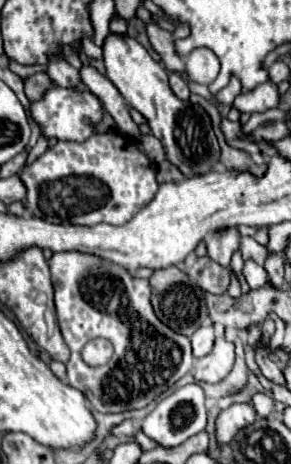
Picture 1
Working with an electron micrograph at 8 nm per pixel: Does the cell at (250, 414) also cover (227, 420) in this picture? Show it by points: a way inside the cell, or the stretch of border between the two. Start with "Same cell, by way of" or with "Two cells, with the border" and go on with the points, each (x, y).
Same cell, by way of (238, 414)

